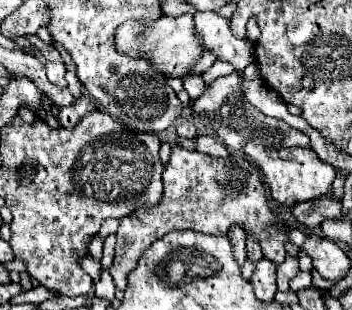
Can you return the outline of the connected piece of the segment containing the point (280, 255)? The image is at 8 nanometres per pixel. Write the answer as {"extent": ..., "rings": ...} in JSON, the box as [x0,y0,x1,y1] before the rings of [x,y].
{"extent":[109,147,293,291],"rings":[[[173,147],[171,159],[163,171],[163,199],[153,209],[139,209],[133,215],[127,215],[119,221],[115,233],[115,257],[109,273],[115,281],[115,287],[125,291],[127,275],[137,267],[143,251],[163,235],[175,229],[193,229],[211,235],[227,235],[233,223],[241,223],[247,233],[253,233],[263,249],[263,257],[273,263],[283,263],[287,257],[285,245],[289,243],[289,231],[293,225],[281,221],[269,207],[267,187],[259,175],[259,169],[249,163],[245,157],[231,155],[227,159],[217,159],[199,151],[187,151]]]}

